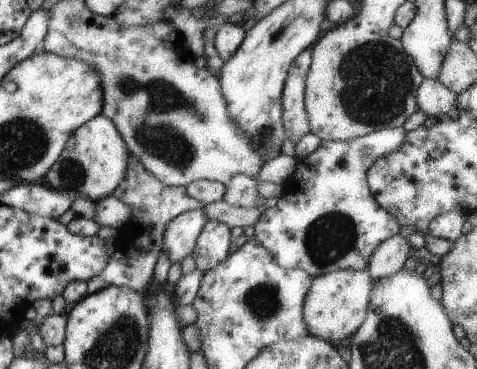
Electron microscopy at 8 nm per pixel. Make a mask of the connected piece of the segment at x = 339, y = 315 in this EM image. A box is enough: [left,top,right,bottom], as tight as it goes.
[303,269,372,344]

